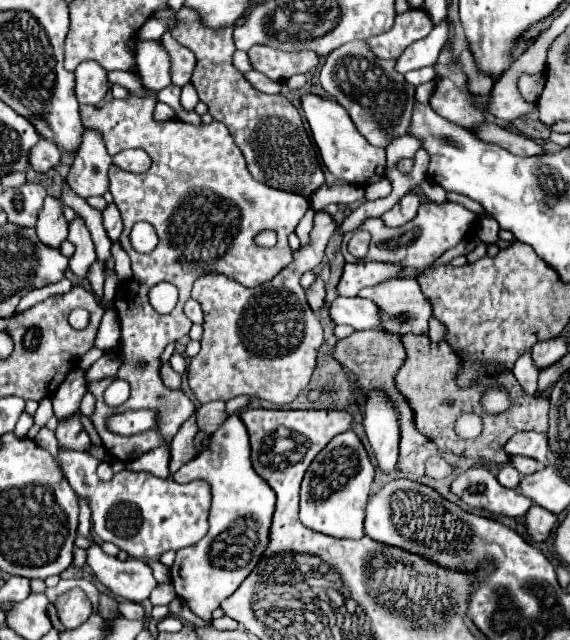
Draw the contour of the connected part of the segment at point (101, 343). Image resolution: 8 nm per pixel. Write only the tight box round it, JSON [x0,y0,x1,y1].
[94,310,120,352]

